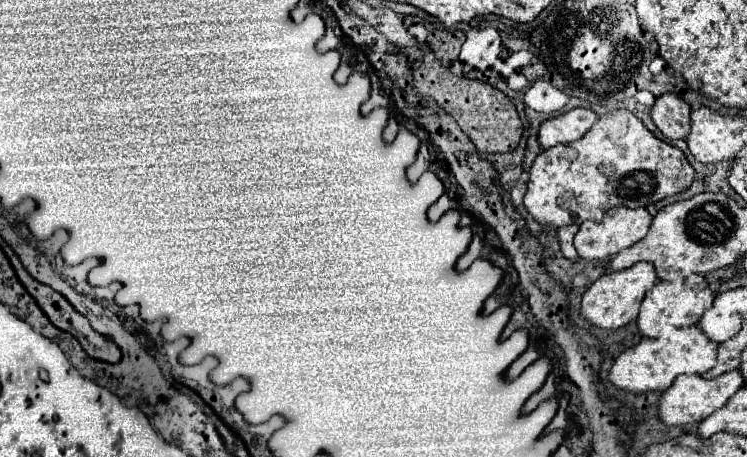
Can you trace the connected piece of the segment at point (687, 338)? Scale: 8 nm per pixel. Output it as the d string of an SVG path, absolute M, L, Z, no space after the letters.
M695 325L684 327L672 327L660 333L660 337L644 337L642 341L630 349L626 349L612 365L610 381L624 389L634 393L644 391L666 391L674 379L682 373L706 373L716 365L716 349L718 343L708 339Z

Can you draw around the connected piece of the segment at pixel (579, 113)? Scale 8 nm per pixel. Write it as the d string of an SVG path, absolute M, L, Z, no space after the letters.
M572 109L566 115L548 119L540 127L540 145L550 149L558 143L572 143L586 135L586 131L596 123L598 115L590 109Z

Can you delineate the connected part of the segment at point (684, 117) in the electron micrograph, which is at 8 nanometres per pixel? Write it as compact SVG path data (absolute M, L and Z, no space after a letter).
M674 93L658 97L650 117L666 139L686 139L690 133L690 105Z

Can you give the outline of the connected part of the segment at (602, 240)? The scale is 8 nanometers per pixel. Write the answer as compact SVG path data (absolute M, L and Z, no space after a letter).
M612 207L610 211L606 211L604 219L600 223L596 221L584 221L580 225L578 235L574 237L574 247L578 251L578 255L582 259L598 259L598 261L606 261L610 257L614 257L616 253L620 253L622 249L634 245L636 241L644 239L648 229L652 223L652 215L644 209L644 207L636 207L636 209L628 209L628 207Z

